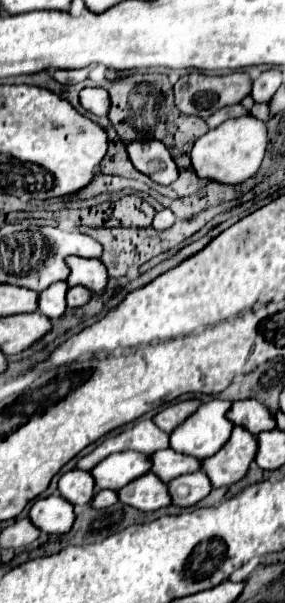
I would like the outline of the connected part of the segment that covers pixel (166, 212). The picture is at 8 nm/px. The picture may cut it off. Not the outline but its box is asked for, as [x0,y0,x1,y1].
[154,209,176,229]

